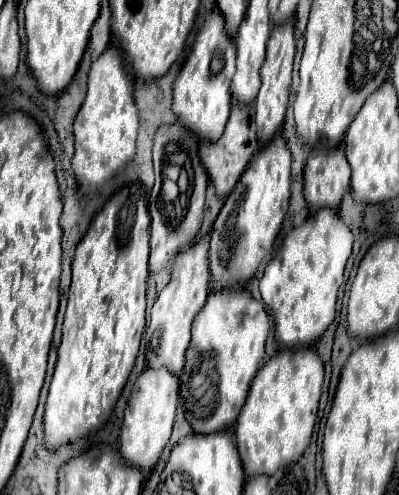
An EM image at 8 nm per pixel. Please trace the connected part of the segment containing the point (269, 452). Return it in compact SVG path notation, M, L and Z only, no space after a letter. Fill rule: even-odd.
M314 349L280 351L276 357L268 359L264 367L256 373L256 379L252 381L252 391L248 393L248 403L244 405L244 411L240 413L240 419L236 423L238 453L242 459L246 477L272 475L278 469L298 463L298 459L304 455L312 439L312 431L318 415L318 401L322 395L322 379L324 379L324 365Z

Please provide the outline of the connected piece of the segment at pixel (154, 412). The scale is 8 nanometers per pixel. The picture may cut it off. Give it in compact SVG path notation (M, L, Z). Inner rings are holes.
M148 367L138 377L128 407L124 411L124 423L120 431L120 453L128 465L138 467L146 477L152 473L172 435L172 425L178 407L178 385L178 379L170 371Z

